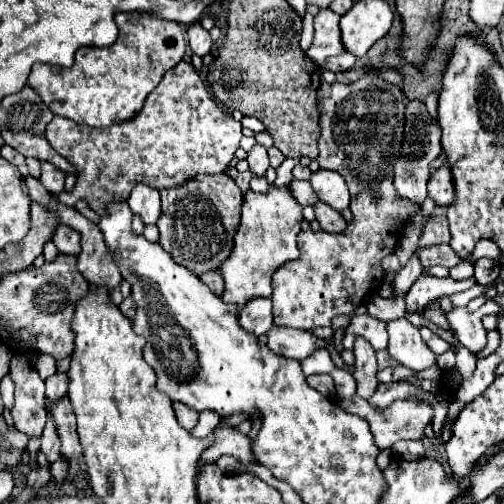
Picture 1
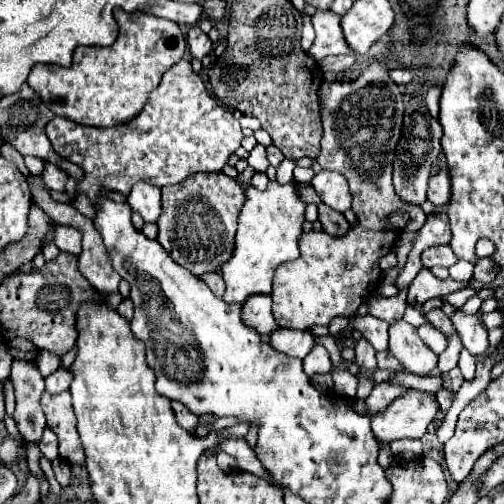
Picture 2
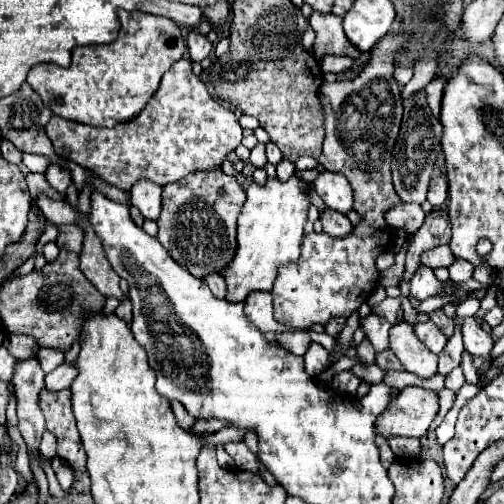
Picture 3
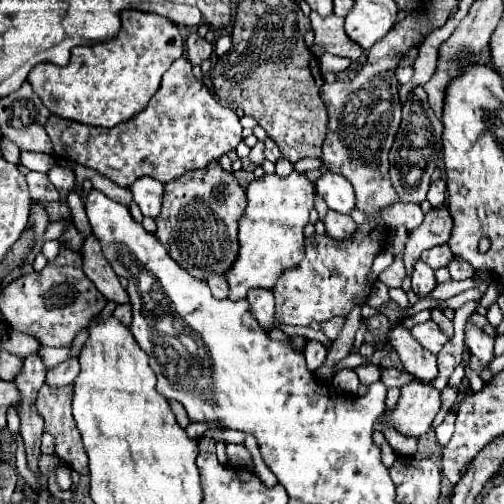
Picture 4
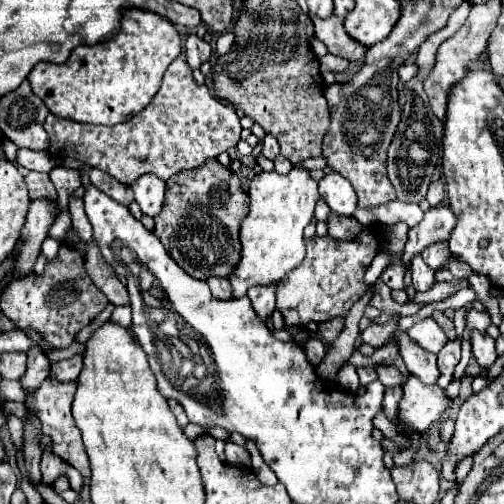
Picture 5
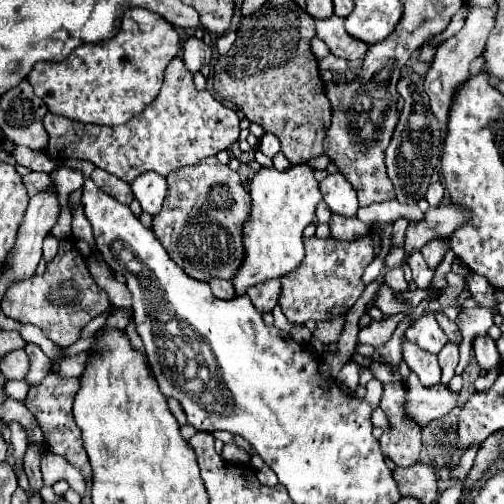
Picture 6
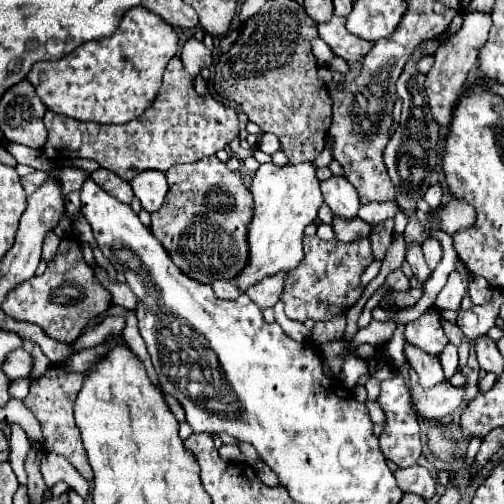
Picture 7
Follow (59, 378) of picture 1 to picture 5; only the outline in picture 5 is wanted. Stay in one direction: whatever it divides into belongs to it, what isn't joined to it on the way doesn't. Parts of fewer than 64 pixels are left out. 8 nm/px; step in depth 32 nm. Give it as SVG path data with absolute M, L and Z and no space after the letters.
M76 354L70 360L62 360L62 362L54 364L50 368L48 378L50 380L56 380L56 382L72 382L80 374L80 370L82 370L82 356Z

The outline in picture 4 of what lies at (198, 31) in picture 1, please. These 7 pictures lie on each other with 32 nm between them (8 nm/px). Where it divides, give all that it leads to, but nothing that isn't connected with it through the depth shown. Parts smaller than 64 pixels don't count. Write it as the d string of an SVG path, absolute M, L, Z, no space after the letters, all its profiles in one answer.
M192 32L186 38L186 50L188 50L188 60L190 64L200 64L212 54L212 44L206 42L198 32Z

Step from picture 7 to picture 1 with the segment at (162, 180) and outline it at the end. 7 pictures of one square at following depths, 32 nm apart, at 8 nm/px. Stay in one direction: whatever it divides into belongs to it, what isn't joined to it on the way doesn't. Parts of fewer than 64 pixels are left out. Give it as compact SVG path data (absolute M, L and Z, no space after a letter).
M136 184L128 198L128 206L134 214L142 218L146 226L156 224L156 220L160 218L160 192L148 188L146 184Z

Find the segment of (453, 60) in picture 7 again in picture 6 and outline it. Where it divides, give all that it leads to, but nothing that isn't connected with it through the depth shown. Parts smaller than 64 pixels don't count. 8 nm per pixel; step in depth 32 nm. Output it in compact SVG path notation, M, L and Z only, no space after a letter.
M492 4L488 8L472 8L470 14L468 14L468 18L466 18L464 28L456 36L448 38L446 42L442 42L438 46L434 64L430 66L430 70L426 74L426 80L424 80L424 92L428 94L430 108L432 108L434 116L440 122L448 120L448 110L450 110L454 92L460 86L460 82L464 82L468 78L468 74L470 74L468 72L470 62L476 60L482 54L482 50L486 46L486 40L488 40L488 34L494 28L494 22L496 22L496 4Z

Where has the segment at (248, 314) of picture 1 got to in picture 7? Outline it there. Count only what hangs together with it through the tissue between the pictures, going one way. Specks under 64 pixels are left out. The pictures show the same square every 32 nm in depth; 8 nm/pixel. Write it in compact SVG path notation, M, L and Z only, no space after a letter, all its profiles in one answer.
M284 272L280 276L272 276L260 284L254 284L246 290L246 294L252 298L252 302L258 308L270 308L280 300L280 292L284 290Z

